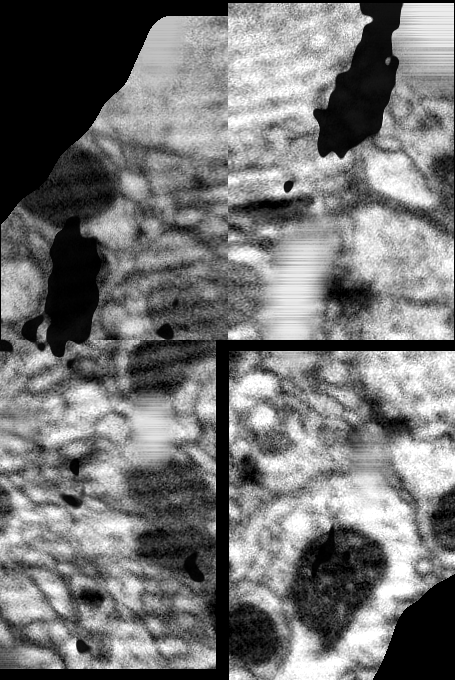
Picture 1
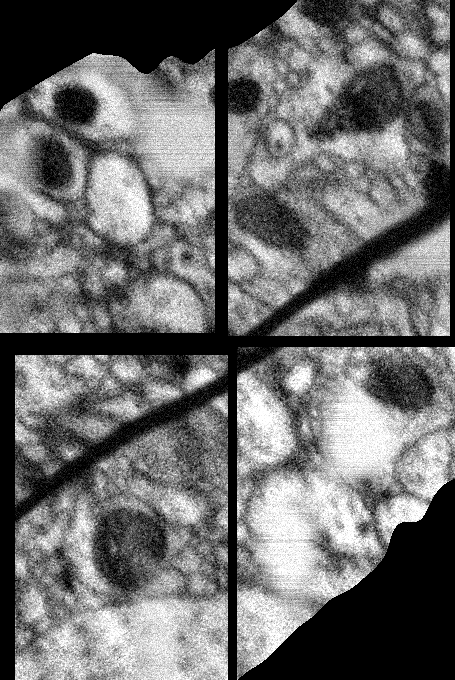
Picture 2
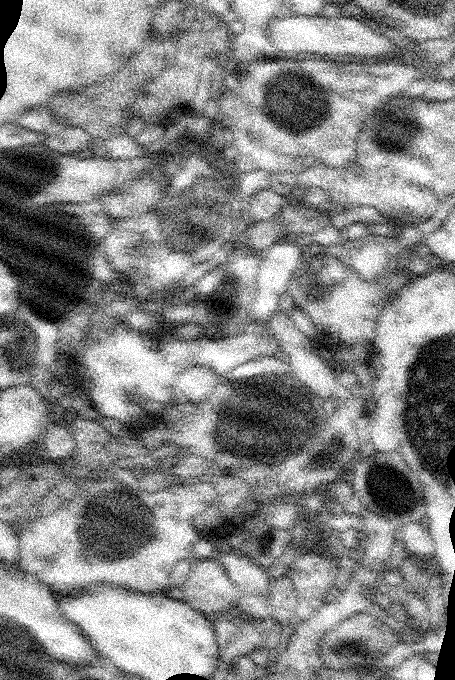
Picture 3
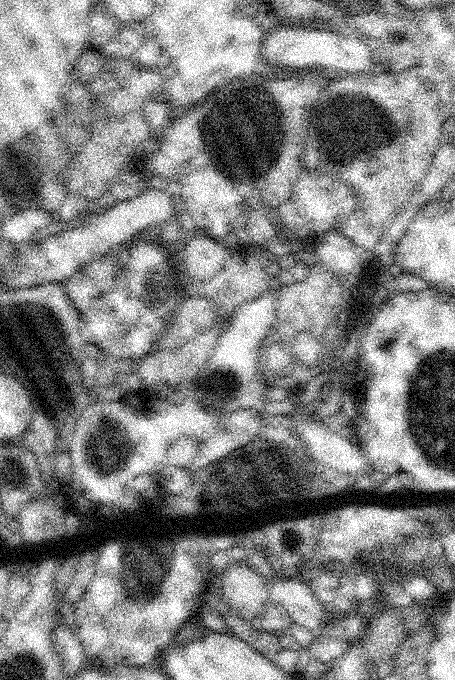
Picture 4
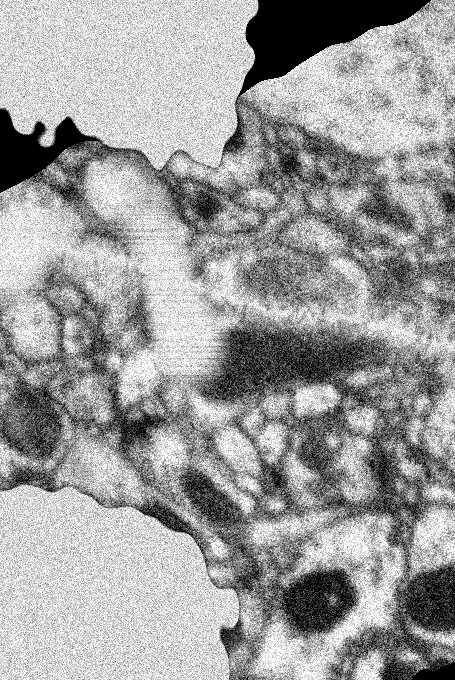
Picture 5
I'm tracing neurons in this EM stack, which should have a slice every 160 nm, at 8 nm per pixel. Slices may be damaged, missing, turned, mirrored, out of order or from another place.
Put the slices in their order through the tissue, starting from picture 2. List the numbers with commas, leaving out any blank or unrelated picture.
2, 5, 1, 3, 4

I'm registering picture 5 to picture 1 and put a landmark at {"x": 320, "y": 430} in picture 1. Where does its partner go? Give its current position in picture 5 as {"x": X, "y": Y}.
{"x": 359, "y": 458}

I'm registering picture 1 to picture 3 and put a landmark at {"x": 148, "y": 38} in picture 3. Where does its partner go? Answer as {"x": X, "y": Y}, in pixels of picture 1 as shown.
{"x": 274, "y": 122}

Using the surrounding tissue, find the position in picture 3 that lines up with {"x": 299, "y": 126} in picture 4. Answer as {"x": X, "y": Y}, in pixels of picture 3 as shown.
{"x": 358, "y": 112}

